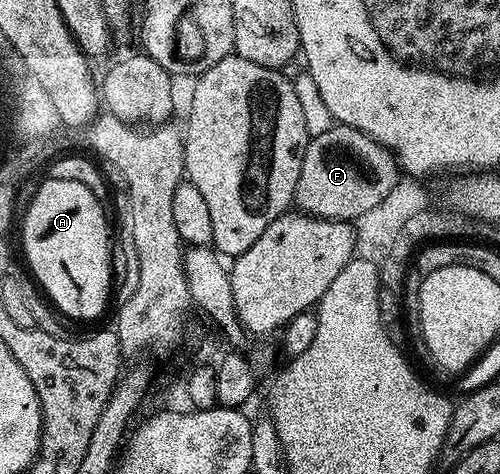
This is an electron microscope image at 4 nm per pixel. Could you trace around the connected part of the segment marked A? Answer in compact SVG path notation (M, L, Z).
M45 178L23 212L24 228L20 235L28 258L27 270L61 316L96 319L108 303L112 291L112 247L108 244L104 206L78 181Z

